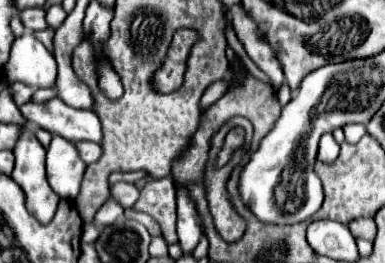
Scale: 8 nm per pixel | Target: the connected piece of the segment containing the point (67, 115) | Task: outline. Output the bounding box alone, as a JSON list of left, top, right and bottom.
[20,98,102,142]

